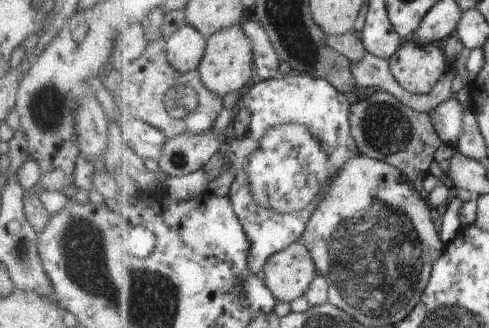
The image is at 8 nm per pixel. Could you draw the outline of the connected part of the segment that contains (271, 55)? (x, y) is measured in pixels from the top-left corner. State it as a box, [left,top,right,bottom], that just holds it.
[241,20,282,80]

